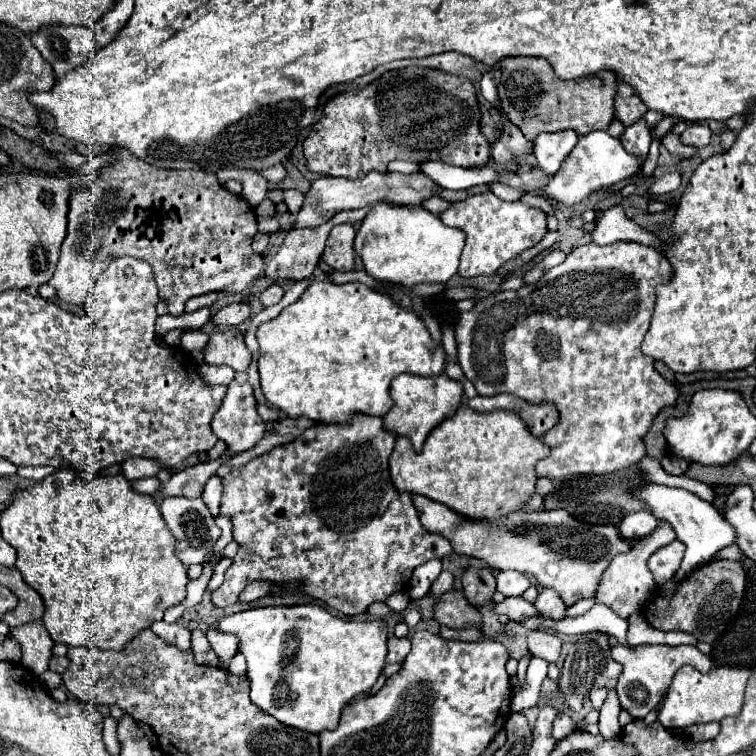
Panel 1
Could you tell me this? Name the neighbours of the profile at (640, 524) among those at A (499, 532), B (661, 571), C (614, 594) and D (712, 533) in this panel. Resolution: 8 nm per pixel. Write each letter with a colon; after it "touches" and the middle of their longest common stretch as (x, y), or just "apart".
A: touches (622, 535)
B: apart
C: touches (648, 533)
D: touches (653, 514)

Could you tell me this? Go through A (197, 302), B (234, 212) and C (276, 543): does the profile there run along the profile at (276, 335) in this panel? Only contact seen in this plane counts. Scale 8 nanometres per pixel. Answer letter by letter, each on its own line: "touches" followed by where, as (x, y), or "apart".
A: apart
B: apart
C: touches (350, 419)

